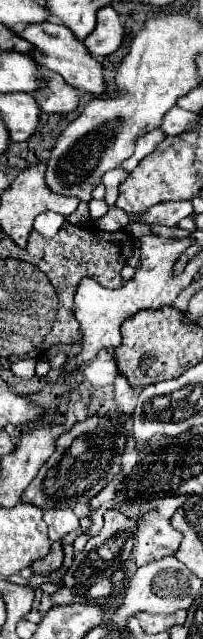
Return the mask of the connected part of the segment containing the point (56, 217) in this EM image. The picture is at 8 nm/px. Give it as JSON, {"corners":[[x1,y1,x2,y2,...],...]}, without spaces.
{"corners":[[43,212,43,214,39,214,39,216,35,218,33,228,35,228,39,234,51,238,51,236,57,234,57,230,61,228,63,222,65,222,65,216,61,216,61,214,57,214,57,212]]}

